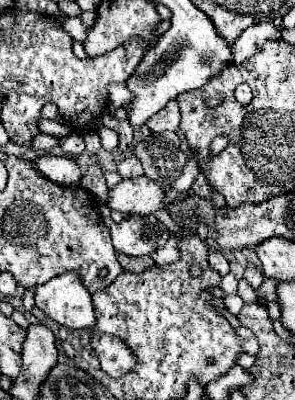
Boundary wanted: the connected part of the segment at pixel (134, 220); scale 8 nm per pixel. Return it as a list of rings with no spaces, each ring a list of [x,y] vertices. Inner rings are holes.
[[[129,215],[121,223],[115,223],[111,217],[103,217],[103,221],[109,227],[115,251],[119,251],[123,255],[129,255],[129,257],[151,255],[157,247],[161,247],[161,243],[165,243],[169,239],[167,227],[157,217],[153,217],[153,215],[145,215],[145,217],[143,215]]]

